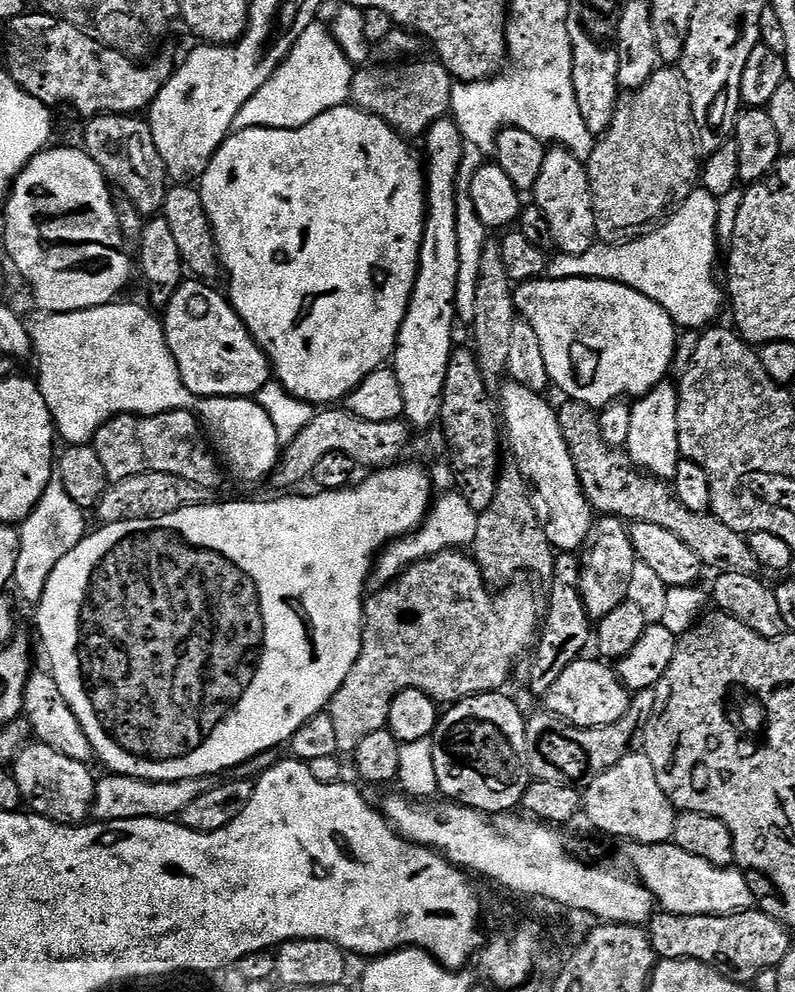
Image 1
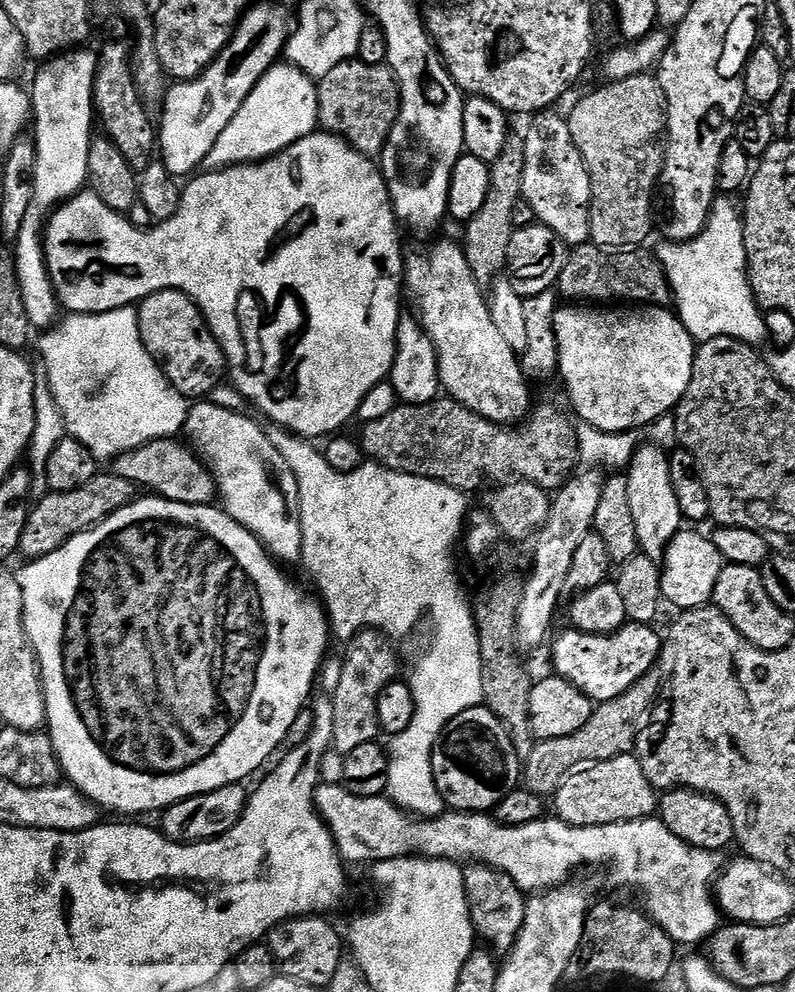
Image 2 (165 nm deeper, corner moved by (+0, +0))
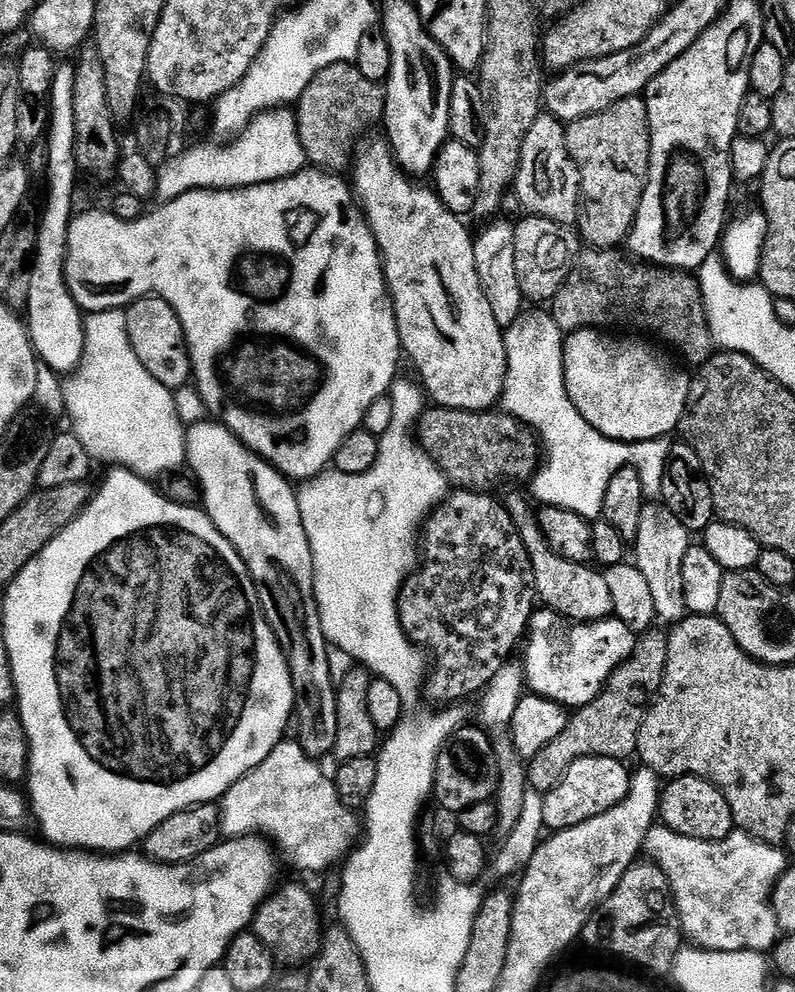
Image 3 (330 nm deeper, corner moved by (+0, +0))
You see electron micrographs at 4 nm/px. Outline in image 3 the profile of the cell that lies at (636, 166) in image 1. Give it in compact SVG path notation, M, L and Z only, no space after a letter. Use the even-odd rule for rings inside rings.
M643 95L614 102L614 106L598 114L573 120L567 125L566 146L580 171L584 221L578 232L585 245L616 250L627 241L646 190L651 145L650 122Z

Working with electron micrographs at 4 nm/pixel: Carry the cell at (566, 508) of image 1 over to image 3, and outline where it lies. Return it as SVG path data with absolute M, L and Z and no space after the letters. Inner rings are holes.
M387 143L372 144L364 153L357 155L354 160L354 167L351 169L351 183L354 185L354 195L363 211L364 217L368 220L370 230L376 239L376 247L380 250L380 258L384 266L384 279L388 294L392 298L392 309L396 312L396 325L400 335L400 347L412 359L414 367L420 371L418 377L423 391L429 397L432 396L437 405L441 408L457 408L463 412L487 412L493 407L492 404L501 399L504 395L504 379L508 363L506 362L506 346L504 345L504 332L500 324L494 318L494 310L490 310L490 302L484 293L482 282L478 278L478 270L474 262L474 236L468 233L468 228L461 217L456 216L452 211L440 201L439 196L431 187L423 188L409 173L405 172L398 163L394 152Z

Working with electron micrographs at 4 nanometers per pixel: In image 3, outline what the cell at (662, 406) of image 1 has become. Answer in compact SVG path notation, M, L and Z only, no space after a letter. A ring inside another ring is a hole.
M645 503L634 543L636 557L634 563L642 570L654 597L657 617L661 621L679 622L689 615L688 602L684 593L683 562L690 547L690 529L666 506L659 503Z

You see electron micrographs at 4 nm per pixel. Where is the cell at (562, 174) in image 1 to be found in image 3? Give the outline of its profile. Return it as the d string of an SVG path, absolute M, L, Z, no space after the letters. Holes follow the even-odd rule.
M541 114L534 122L534 126L530 126L530 134L526 134L522 142L522 158L516 175L514 191L521 198L527 215L550 218L565 226L575 225L581 219L580 171L572 161L572 155L566 146L565 125L555 116Z

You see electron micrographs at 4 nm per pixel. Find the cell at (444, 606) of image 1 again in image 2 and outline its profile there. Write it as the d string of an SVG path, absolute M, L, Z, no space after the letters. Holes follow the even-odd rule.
M365 630L353 636L347 645L348 653L344 656L344 665L340 668L340 677L336 680L336 693L332 696L332 748L337 752L346 753L357 746L373 743L381 735L380 723L376 717L376 702L380 691L393 683L396 676L396 652L392 649L393 641L382 632Z

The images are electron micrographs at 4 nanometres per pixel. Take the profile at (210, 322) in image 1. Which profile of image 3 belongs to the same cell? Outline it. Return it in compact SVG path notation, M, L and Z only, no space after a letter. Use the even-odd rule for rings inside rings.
M154 295L135 300L126 309L126 330L130 334L130 346L134 346L134 354L138 354L138 362L142 362L148 373L162 382L162 386L175 390L192 380L188 343L182 322L178 322L178 314L170 306L170 302Z

